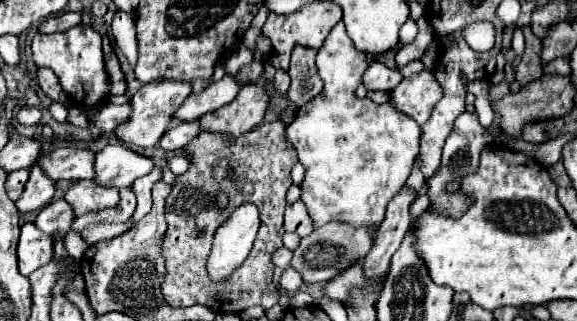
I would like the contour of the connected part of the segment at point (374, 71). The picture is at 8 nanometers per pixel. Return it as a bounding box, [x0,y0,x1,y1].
[362,61,402,91]

